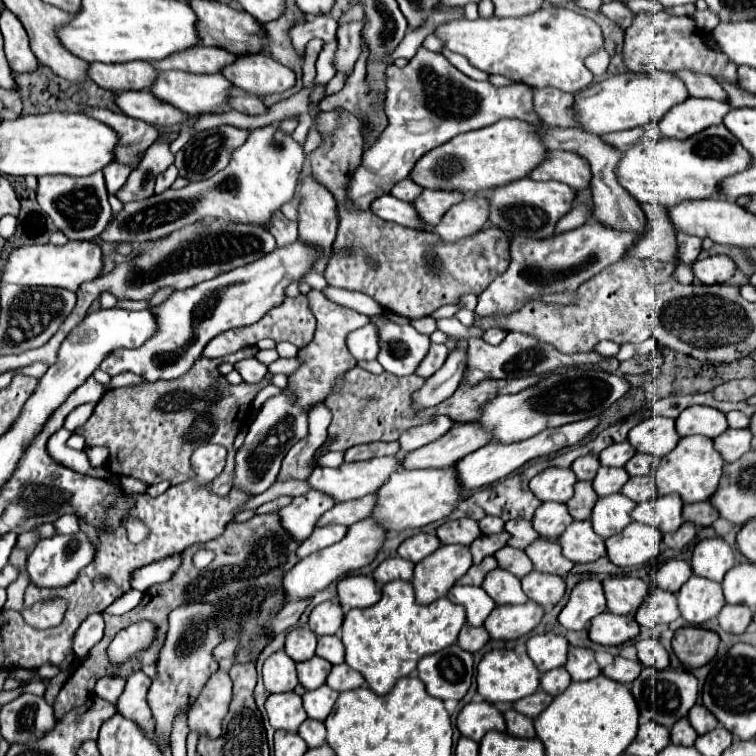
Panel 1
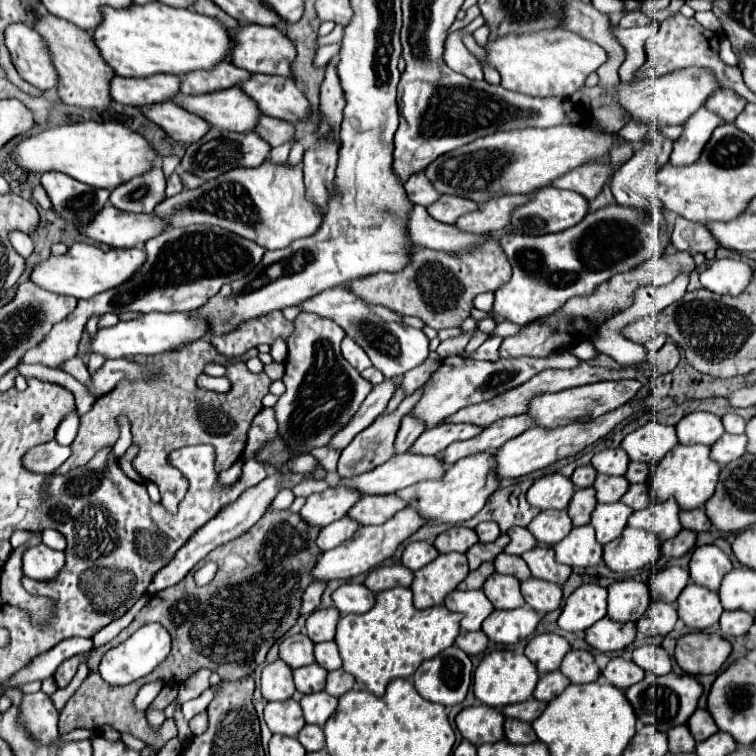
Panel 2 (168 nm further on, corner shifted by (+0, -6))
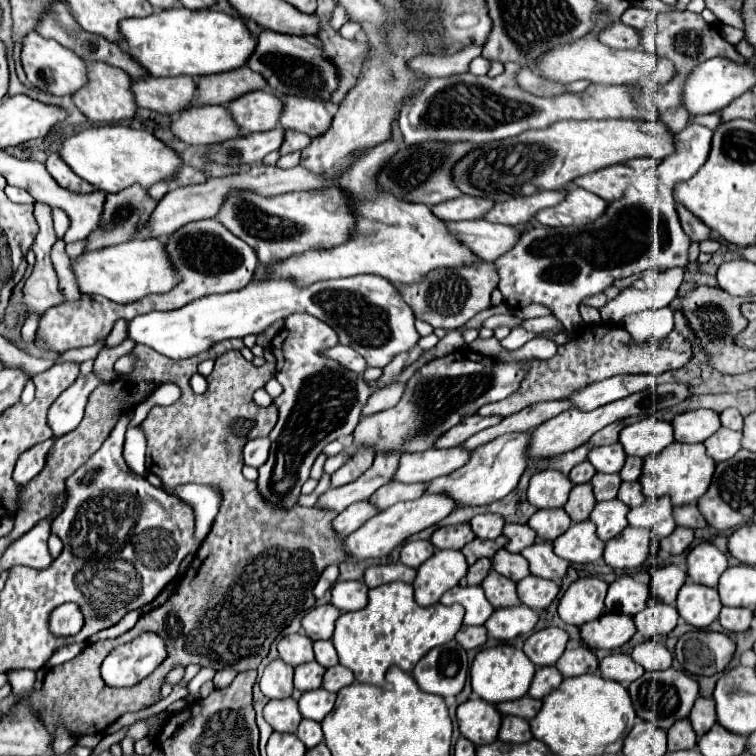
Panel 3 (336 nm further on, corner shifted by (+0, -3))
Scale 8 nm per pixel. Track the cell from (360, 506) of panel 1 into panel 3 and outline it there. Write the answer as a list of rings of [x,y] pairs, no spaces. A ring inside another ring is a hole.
[[[389,482],[385,486],[381,486],[371,498],[369,502],[381,512],[387,510],[389,506],[403,502],[403,500],[415,500],[419,496],[423,496],[427,484],[399,484],[399,482]]]

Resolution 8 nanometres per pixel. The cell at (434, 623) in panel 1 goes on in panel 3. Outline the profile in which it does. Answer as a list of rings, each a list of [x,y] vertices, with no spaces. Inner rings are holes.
[[[391,582],[369,590],[369,604],[357,612],[345,612],[335,622],[333,644],[339,654],[339,664],[355,672],[355,680],[363,684],[381,686],[385,672],[397,666],[411,672],[413,666],[435,646],[455,638],[463,622],[463,608],[459,604],[419,606],[413,600],[413,586],[405,582]]]

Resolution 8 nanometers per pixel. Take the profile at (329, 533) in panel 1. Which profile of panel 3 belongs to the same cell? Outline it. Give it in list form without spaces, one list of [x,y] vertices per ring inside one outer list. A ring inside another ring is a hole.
[[[357,502],[351,504],[349,508],[345,508],[341,514],[337,514],[337,518],[333,520],[333,530],[345,538],[351,532],[355,532],[359,526],[363,526],[369,518],[373,518],[377,514],[377,508],[369,502]]]

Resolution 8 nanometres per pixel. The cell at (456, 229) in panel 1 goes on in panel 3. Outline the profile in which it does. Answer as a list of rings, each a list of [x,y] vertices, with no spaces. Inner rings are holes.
[[[535,192],[531,196],[515,196],[505,202],[495,202],[495,206],[483,216],[487,222],[517,226],[529,222],[537,210],[559,204],[565,198],[565,192]]]

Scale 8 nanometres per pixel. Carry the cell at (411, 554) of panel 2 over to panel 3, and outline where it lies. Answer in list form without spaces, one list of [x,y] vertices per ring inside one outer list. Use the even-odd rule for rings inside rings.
[[[411,540],[401,548],[401,562],[409,568],[419,568],[429,556],[433,556],[435,546],[429,540]]]

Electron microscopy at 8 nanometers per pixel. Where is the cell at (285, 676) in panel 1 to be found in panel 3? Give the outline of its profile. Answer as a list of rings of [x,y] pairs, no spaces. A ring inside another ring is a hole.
[[[281,658],[273,660],[265,666],[259,686],[267,698],[289,698],[293,692],[293,668]]]

